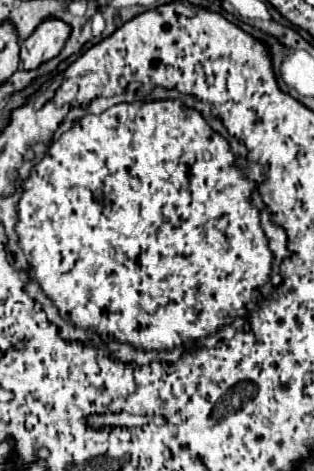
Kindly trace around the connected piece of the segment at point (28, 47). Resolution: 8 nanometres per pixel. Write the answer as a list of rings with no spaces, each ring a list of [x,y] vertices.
[[[49,18],[47,22],[43,22],[43,26],[39,26],[39,30],[31,34],[31,38],[21,42],[23,68],[35,70],[47,60],[55,58],[61,52],[63,44],[67,42],[69,34],[71,34],[71,28],[65,22],[59,22],[57,18]]]

